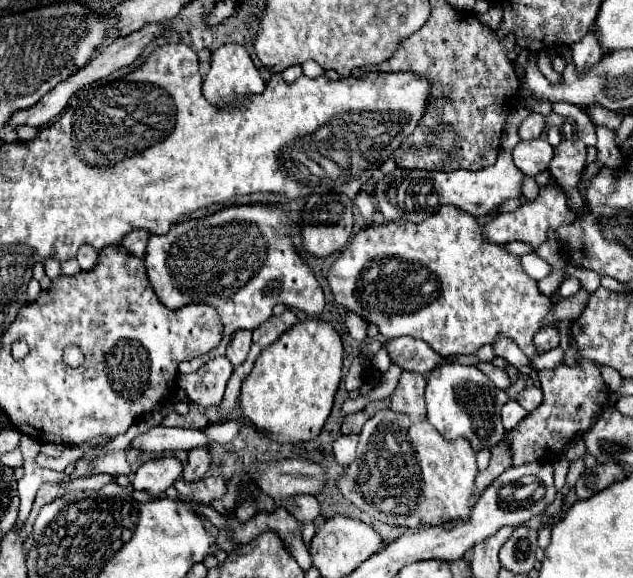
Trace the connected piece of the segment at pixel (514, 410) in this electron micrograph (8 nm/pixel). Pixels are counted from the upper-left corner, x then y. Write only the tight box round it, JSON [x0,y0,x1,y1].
[501,399,527,431]

